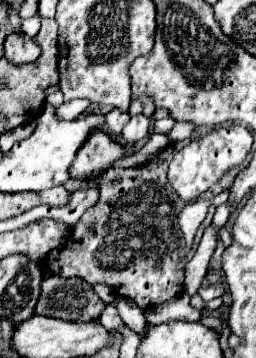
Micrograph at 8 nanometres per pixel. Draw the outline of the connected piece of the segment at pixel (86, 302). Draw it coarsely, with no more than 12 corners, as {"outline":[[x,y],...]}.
{"outline":[[53,275],[35,313],[97,319],[105,303],[87,281]]}

